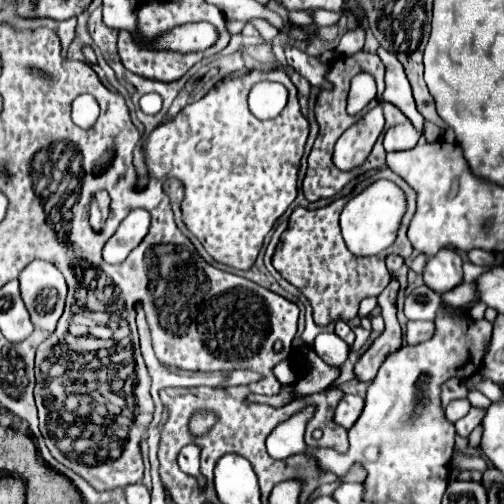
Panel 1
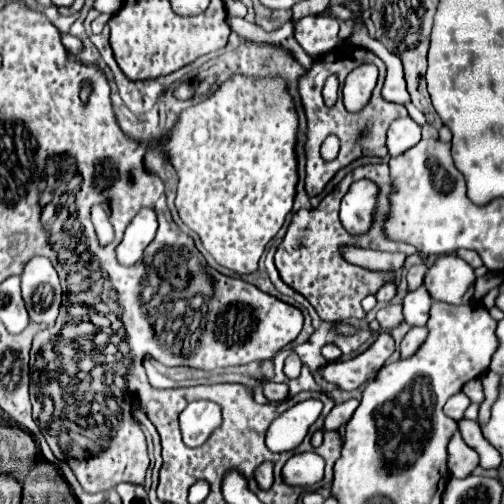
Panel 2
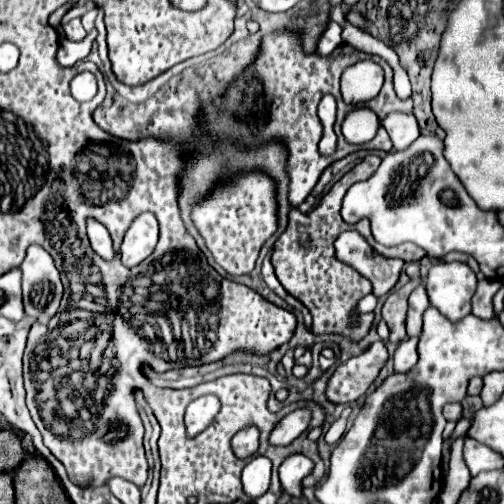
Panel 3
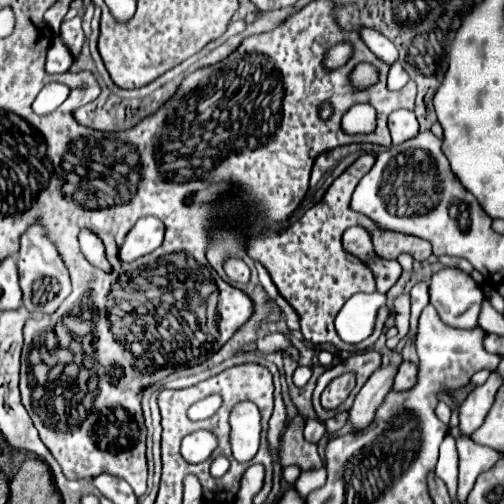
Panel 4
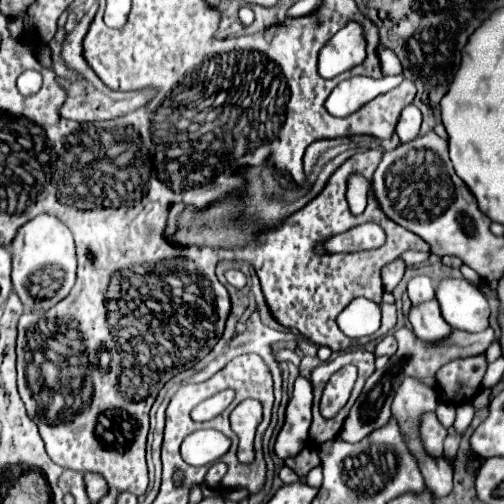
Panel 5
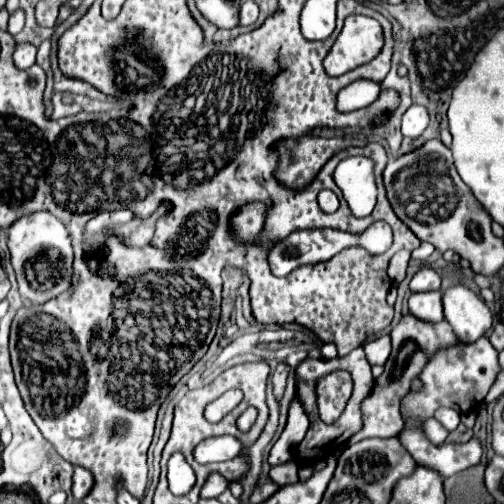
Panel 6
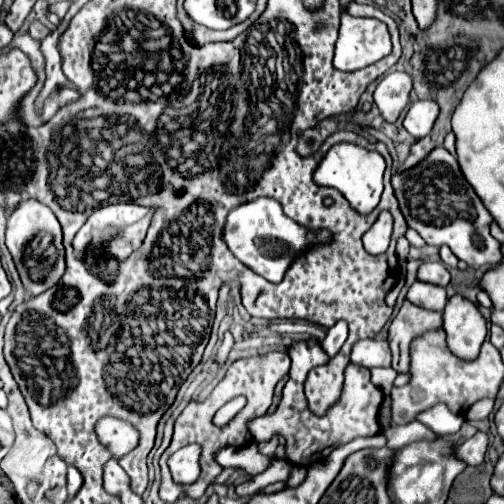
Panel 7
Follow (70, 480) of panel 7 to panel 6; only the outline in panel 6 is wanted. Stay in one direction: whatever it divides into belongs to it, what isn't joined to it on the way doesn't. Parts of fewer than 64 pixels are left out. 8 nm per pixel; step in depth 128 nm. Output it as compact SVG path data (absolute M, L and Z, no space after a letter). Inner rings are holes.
M76 466L76 468L74 468L71 489L74 500L80 502L90 488L92 488L92 474L90 474L88 470L84 470L82 466Z

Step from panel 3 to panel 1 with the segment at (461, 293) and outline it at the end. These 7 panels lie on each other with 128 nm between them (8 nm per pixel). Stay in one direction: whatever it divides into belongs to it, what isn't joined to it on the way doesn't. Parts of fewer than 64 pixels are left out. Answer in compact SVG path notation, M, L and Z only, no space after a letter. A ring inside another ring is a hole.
M442 248L436 256L432 256L424 268L424 282L438 294L450 292L452 288L460 286L464 278L462 272L462 258L456 250Z

